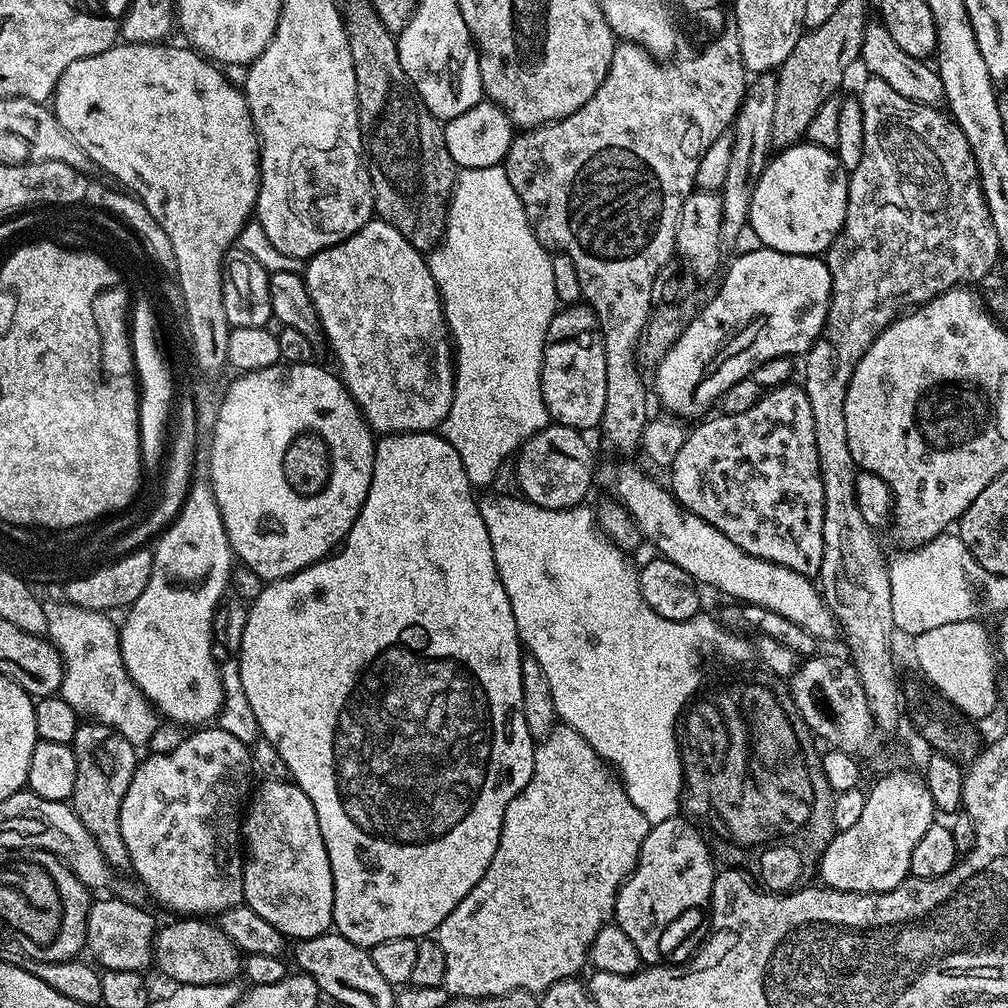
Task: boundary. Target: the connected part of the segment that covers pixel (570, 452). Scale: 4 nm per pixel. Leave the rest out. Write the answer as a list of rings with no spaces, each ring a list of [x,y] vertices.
[[[552,422],[525,441],[514,460],[516,483],[523,499],[543,508],[574,508],[585,503],[592,479],[597,479],[596,456],[579,428]]]

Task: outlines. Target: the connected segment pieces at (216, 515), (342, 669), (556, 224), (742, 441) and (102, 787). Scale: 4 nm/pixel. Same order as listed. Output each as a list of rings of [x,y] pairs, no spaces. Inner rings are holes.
[[[203,483],[191,485],[176,520],[159,533],[155,541],[156,548],[151,549],[150,582],[146,582],[146,590],[138,594],[138,598],[127,609],[128,617],[119,625],[122,661],[138,690],[155,705],[156,711],[165,721],[168,719],[176,724],[196,724],[192,726],[204,726],[215,721],[224,701],[220,669],[212,652],[212,623],[216,609],[225,599],[224,591],[228,588],[228,579],[232,576],[232,564],[234,565],[234,553],[211,483]]]
[[[430,431],[381,435],[376,440],[374,470],[372,471],[370,490],[366,494],[366,502],[362,506],[354,526],[344,537],[342,547],[335,554],[319,560],[316,564],[311,564],[309,568],[304,568],[301,572],[295,572],[285,580],[265,583],[264,589],[257,594],[256,601],[251,601],[246,618],[246,630],[242,633],[242,646],[238,657],[240,673],[242,674],[242,686],[240,688],[246,690],[246,699],[250,701],[250,707],[254,709],[254,718],[258,718],[259,735],[265,740],[274,742],[278,754],[282,754],[282,759],[286,762],[289,777],[303,790],[306,798],[310,798],[310,802],[314,802],[314,814],[318,814],[318,830],[322,834],[322,842],[326,846],[326,854],[330,858],[330,866],[332,867],[332,885],[334,886],[332,923],[335,931],[347,940],[355,940],[359,948],[371,949],[373,944],[386,942],[389,938],[424,938],[439,929],[440,923],[454,910],[454,906],[458,906],[458,902],[462,902],[462,898],[466,898],[466,894],[470,894],[470,890],[474,890],[474,886],[478,886],[482,874],[486,874],[490,862],[498,850],[506,806],[510,806],[510,802],[524,789],[526,782],[530,782],[534,770],[536,744],[526,730],[526,718],[522,714],[522,670],[520,669],[522,645],[520,632],[516,629],[514,622],[514,610],[510,610],[510,598],[506,598],[506,590],[502,590],[502,578],[498,578],[498,570],[494,566],[494,550],[490,546],[490,534],[486,534],[486,522],[482,522],[480,505],[477,497],[472,497],[472,493],[474,493],[474,487],[467,478],[462,458],[458,451],[454,450],[454,446],[444,440],[440,434]]]
[[[725,23],[722,31],[713,40],[716,41],[706,45],[697,56],[692,56],[689,60],[676,58],[671,62],[661,62],[657,57],[652,56],[642,44],[617,43],[612,66],[606,74],[602,86],[598,86],[594,98],[590,98],[590,102],[586,102],[586,106],[574,110],[574,114],[570,114],[566,118],[543,124],[540,128],[529,128],[513,135],[512,145],[509,146],[502,163],[506,177],[510,180],[511,186],[514,186],[514,191],[521,199],[522,206],[525,207],[526,218],[529,219],[530,226],[545,248],[572,259],[574,270],[578,270],[578,278],[582,282],[582,297],[598,318],[606,350],[606,410],[602,421],[602,433],[604,432],[605,438],[608,439],[609,446],[617,448],[620,452],[632,452],[640,448],[640,439],[650,419],[650,411],[648,412],[650,388],[649,385],[648,388],[644,385],[644,380],[640,377],[641,365],[638,363],[638,349],[641,340],[644,339],[644,329],[648,326],[648,317],[654,311],[652,296],[654,300],[656,276],[662,270],[662,266],[670,263],[676,252],[678,218],[682,214],[684,199],[696,188],[698,162],[702,162],[702,154],[706,154],[706,150],[710,146],[710,142],[714,142],[714,138],[729,131],[730,125],[736,119],[736,113],[739,112],[740,106],[744,102],[746,69],[740,57],[740,43],[735,23]]]
[[[789,382],[780,385],[779,388],[771,389],[767,394],[761,395],[756,404],[750,406],[750,410],[720,414],[716,424],[700,424],[693,432],[691,429],[685,435],[682,446],[678,450],[674,462],[670,465],[670,472],[672,472],[670,491],[680,501],[681,506],[689,508],[698,518],[710,522],[710,526],[722,530],[722,534],[726,534],[726,538],[730,538],[730,542],[734,542],[734,546],[738,546],[746,554],[781,564],[803,576],[816,578],[820,575],[822,550],[824,549],[822,542],[824,495],[822,494],[822,478],[818,462],[818,446],[814,442],[814,414],[810,410],[810,398],[806,398],[803,387],[796,385],[795,388],[794,385],[795,383]]]
[[[97,722],[81,723],[72,739],[72,749],[76,755],[78,778],[74,778],[71,806],[74,814],[90,830],[90,838],[98,842],[98,850],[102,850],[102,858],[117,873],[128,872],[132,867],[130,850],[126,850],[126,842],[122,839],[122,798],[126,798],[126,790],[130,790],[130,778],[134,778],[138,763],[138,748],[132,745],[108,725]]]

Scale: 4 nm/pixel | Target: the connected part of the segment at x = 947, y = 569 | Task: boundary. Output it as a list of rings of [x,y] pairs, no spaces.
[[[941,534],[926,542],[921,548],[904,550],[901,556],[891,557],[888,565],[890,574],[890,607],[894,614],[896,632],[905,632],[909,638],[926,634],[926,630],[935,630],[937,626],[946,626],[946,622],[966,622],[976,613],[976,584],[972,575],[978,572],[976,559],[968,552],[959,535]]]

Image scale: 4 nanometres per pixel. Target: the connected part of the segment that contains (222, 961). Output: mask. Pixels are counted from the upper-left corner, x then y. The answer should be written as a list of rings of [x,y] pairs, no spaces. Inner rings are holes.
[[[176,918],[173,924],[168,924],[159,929],[155,940],[152,942],[152,959],[155,967],[160,967],[160,972],[170,979],[176,980],[177,985],[193,984],[206,986],[207,984],[226,984],[235,981],[242,972],[242,953],[231,938],[224,933],[215,923],[207,924],[204,918]]]

